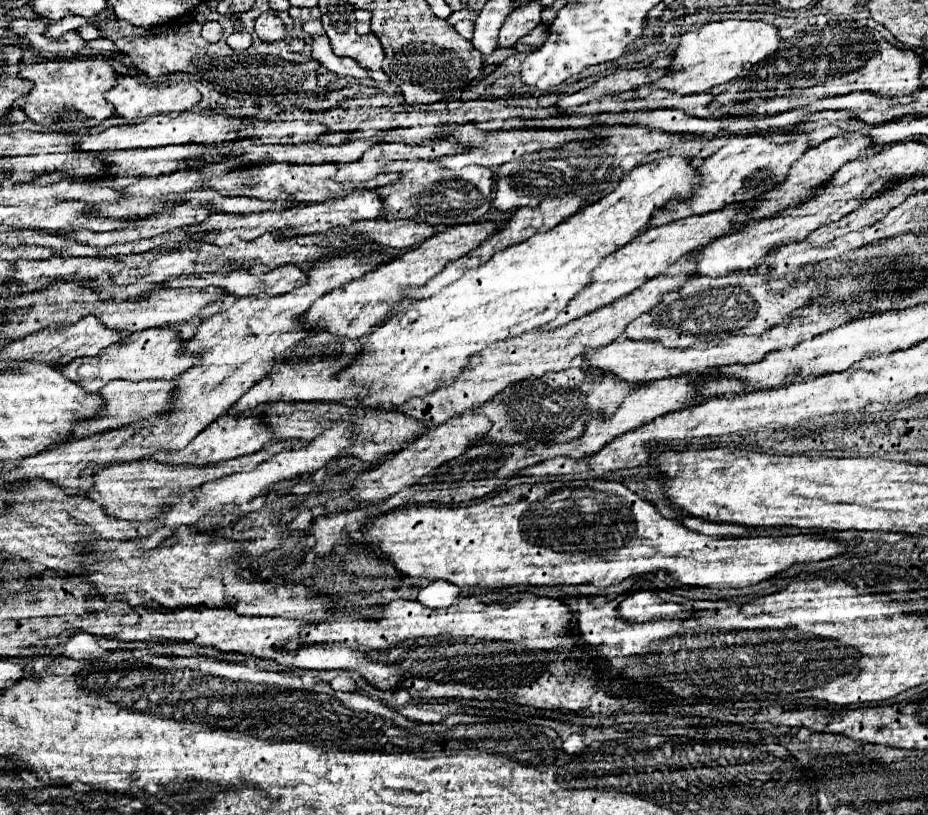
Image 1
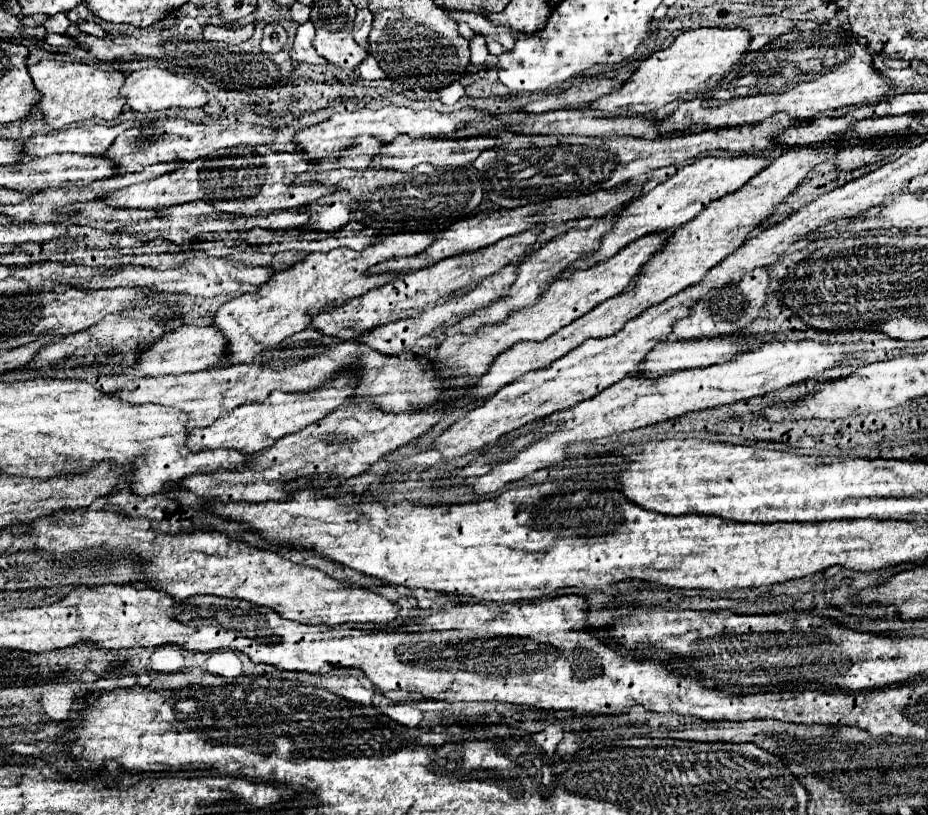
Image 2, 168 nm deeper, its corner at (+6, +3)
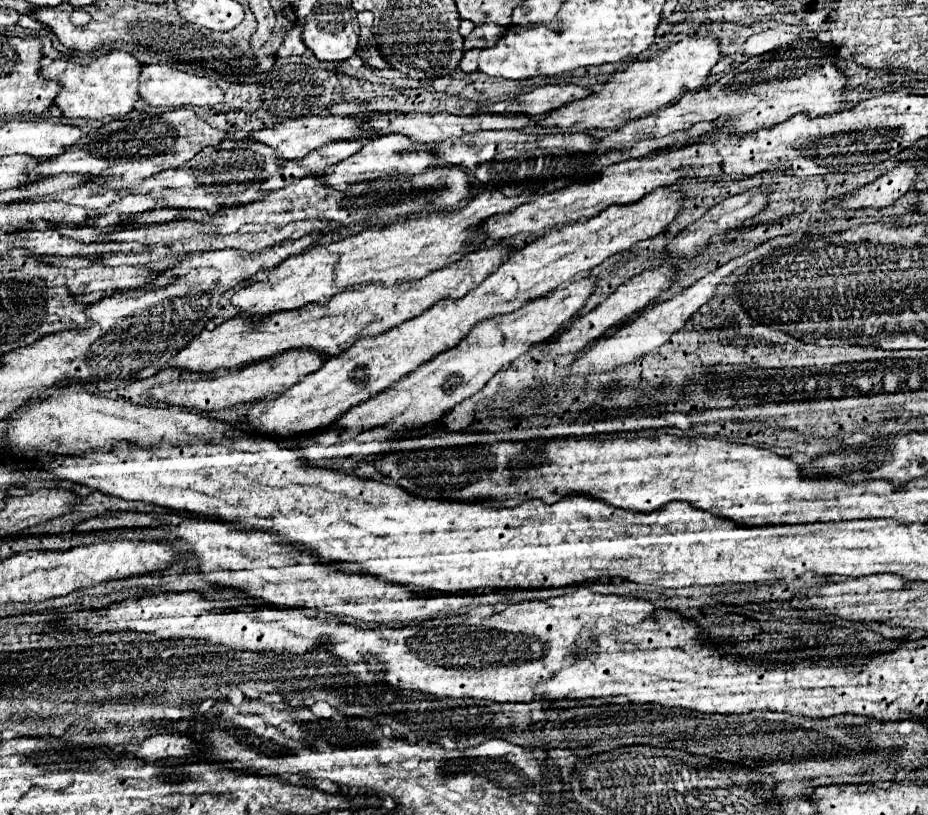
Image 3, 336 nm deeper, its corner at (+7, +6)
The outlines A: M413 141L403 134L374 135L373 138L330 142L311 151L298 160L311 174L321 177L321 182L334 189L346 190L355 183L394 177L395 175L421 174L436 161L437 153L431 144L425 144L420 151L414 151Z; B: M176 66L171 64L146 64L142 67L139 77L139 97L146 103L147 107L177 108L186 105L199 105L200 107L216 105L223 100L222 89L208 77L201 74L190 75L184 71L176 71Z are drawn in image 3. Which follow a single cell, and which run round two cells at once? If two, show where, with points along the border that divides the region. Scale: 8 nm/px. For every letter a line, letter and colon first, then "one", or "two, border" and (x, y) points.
A: two, border (367, 140), (356, 152), (344, 160), (315, 174)
B: one

